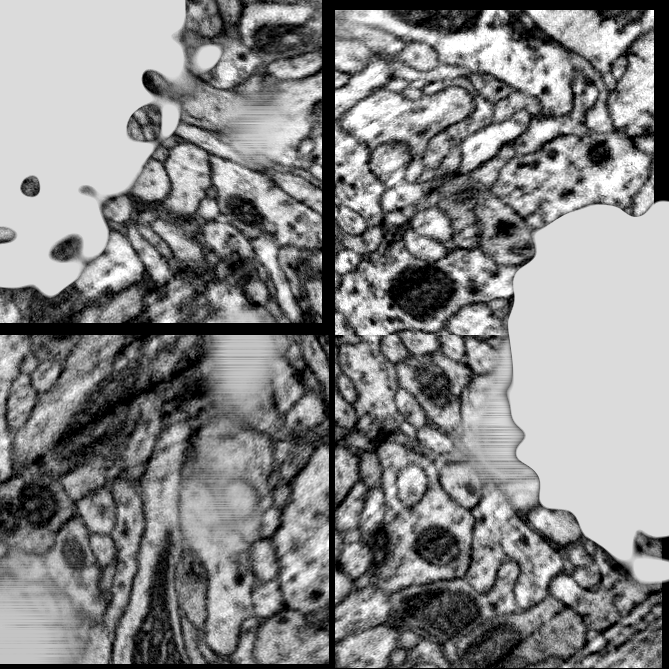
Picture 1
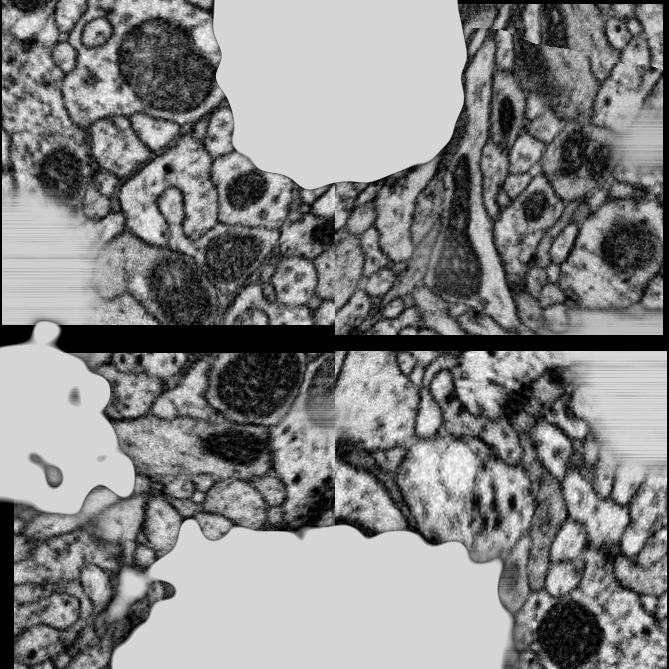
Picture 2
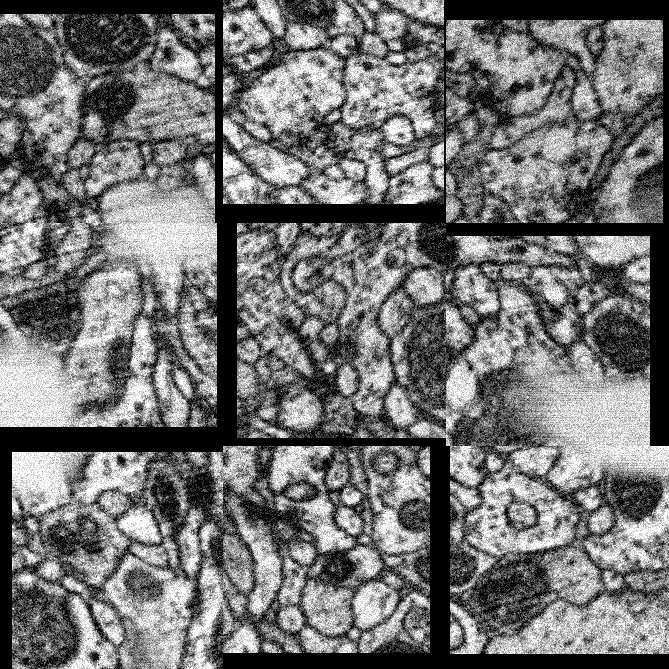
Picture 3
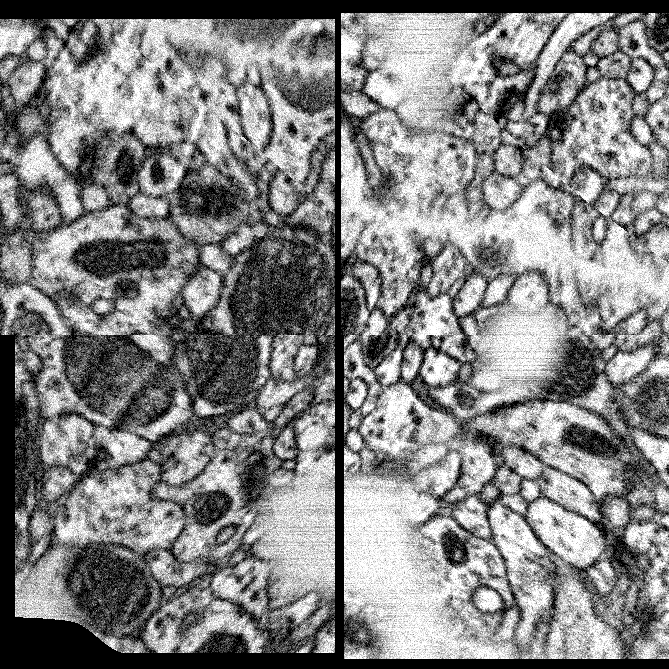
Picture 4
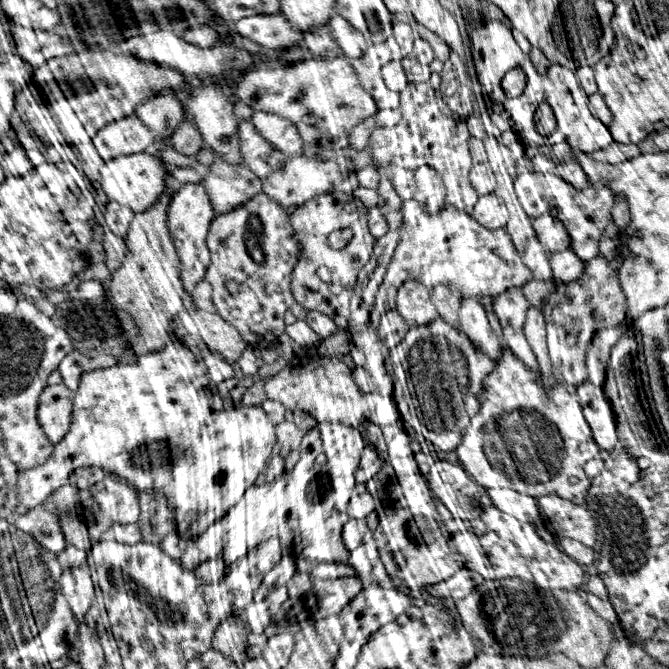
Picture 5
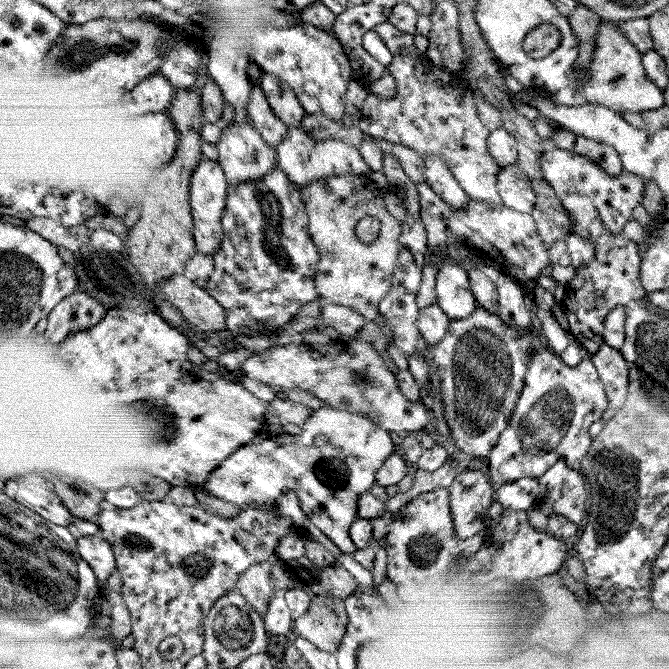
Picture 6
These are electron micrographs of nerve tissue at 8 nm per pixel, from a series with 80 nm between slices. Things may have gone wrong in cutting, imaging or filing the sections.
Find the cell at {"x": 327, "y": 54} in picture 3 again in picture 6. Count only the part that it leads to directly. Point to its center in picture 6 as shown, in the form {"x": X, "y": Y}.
{"x": 316, "y": 65}

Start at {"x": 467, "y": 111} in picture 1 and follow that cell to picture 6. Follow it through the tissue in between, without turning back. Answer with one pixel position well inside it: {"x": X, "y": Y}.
{"x": 436, "y": 115}

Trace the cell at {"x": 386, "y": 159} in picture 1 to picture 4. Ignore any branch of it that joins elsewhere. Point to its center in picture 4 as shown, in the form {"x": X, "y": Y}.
{"x": 585, "y": 185}

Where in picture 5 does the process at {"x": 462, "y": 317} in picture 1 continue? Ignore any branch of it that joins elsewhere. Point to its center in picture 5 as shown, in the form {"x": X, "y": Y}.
{"x": 511, "y": 309}

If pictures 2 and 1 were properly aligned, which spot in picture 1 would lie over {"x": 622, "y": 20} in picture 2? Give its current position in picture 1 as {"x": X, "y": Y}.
{"x": 46, "y": 357}

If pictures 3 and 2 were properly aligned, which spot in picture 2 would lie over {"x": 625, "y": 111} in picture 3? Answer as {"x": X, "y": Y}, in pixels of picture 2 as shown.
{"x": 383, "y": 449}

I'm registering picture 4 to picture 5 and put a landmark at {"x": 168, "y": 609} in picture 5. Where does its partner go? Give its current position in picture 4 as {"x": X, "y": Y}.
{"x": 77, "y": 261}

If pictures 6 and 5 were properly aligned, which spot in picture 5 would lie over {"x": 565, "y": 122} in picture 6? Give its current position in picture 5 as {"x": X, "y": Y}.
{"x": 536, "y": 153}

